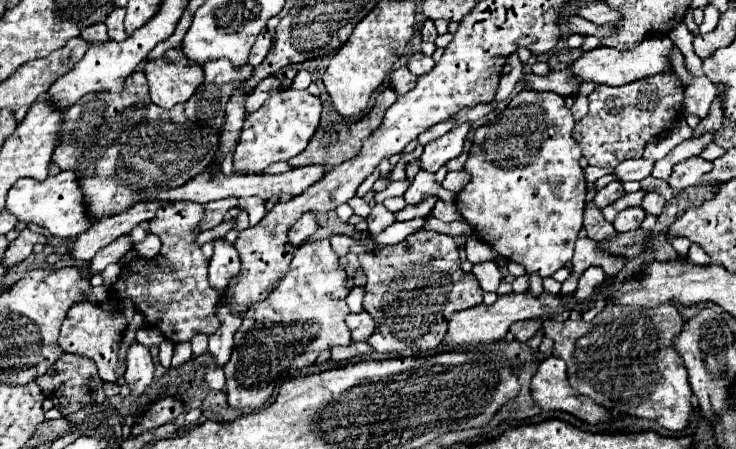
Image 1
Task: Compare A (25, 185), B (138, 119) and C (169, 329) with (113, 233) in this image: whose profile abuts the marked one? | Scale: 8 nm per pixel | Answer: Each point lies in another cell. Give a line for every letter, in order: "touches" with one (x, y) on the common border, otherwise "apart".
A: touches (83, 232)
B: touches (124, 210)
C: touches (157, 211)

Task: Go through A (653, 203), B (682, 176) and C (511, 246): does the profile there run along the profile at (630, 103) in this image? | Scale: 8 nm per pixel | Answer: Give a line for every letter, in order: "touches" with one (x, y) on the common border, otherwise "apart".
A: apart
B: apart
C: touches (576, 140)

